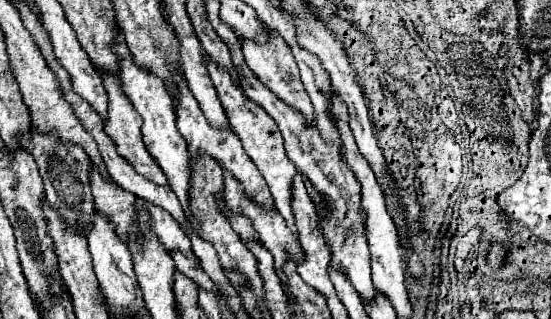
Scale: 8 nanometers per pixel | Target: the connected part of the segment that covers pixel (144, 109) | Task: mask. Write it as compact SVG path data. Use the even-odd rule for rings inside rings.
M120 41L116 47L114 47L114 53L118 55L120 59L120 79L122 79L122 89L126 93L126 97L132 101L134 109L140 113L140 117L144 119L144 125L142 125L142 137L144 137L144 143L146 147L150 149L150 155L156 159L156 163L162 167L162 171L166 173L168 181L170 181L170 189L178 195L180 203L182 203L182 209L184 213L194 219L194 215L190 213L190 183L192 183L192 157L188 153L188 145L186 145L186 139L178 133L178 127L176 127L176 117L174 117L174 99L172 95L166 91L162 79L150 75L148 71L140 69L134 61L132 61L132 55L126 47L124 41Z

